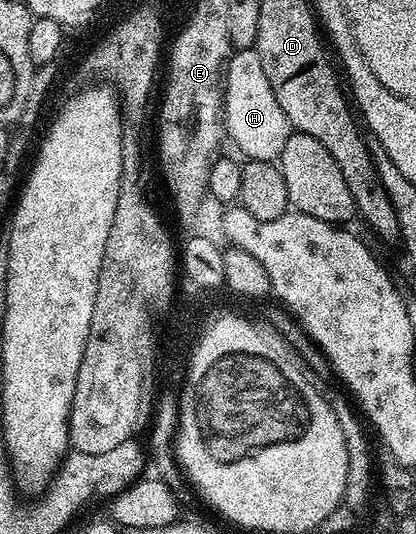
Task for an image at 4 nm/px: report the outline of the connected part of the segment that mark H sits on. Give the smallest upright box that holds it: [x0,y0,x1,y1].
[225,49,289,162]

